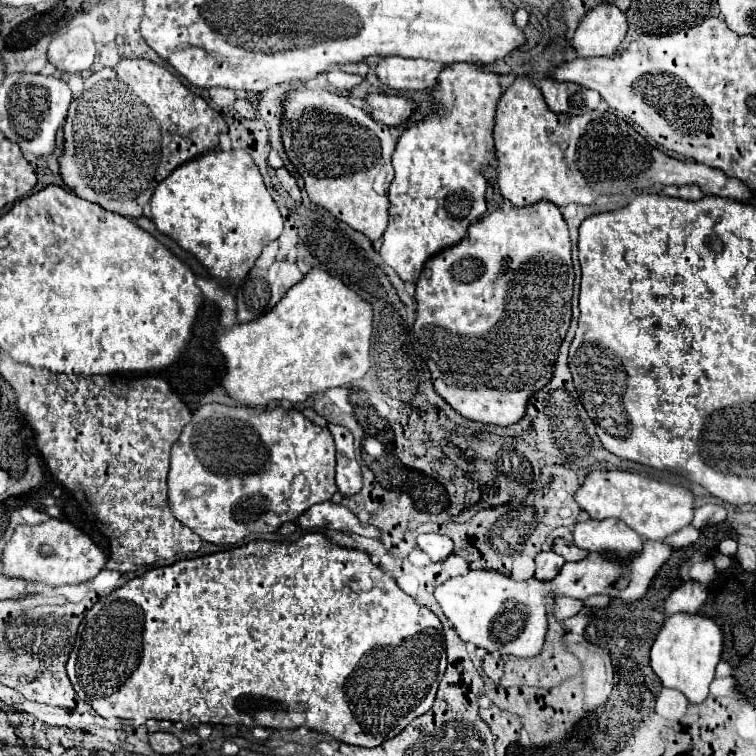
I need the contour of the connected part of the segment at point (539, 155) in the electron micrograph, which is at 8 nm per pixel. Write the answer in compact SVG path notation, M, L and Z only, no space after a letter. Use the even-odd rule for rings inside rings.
M515 77L515 81L507 87L503 93L497 115L495 115L495 147L497 147L497 159L499 159L499 177L497 185L501 189L501 195L509 199L513 205L533 205L537 201L551 201L555 205L593 205L597 197L601 195L617 195L623 193L625 187L629 189L647 189L655 183L661 185L687 185L697 183L701 191L707 195L721 195L735 201L753 201L753 191L747 189L745 183L739 179L729 179L721 169L713 169L695 161L677 161L665 153L661 153L657 147L649 145L645 137L637 133L635 127L631 127L627 121L617 117L611 111L589 111L585 115L567 115L567 113L553 113L539 87L531 81L531 77Z

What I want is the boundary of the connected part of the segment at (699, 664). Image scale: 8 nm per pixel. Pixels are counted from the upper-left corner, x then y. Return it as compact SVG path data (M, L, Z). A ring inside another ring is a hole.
M675 613L667 617L651 647L651 669L661 683L671 689L679 689L691 703L701 703L709 693L715 667L721 661L723 631L713 617L699 613Z

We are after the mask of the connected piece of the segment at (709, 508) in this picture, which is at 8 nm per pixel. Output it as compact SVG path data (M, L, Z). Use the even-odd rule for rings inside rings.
M707 503L707 505L701 505L697 511L695 511L695 517L693 517L693 525L697 529L705 527L706 525L717 525L717 523L723 523L727 519L727 509L719 503Z

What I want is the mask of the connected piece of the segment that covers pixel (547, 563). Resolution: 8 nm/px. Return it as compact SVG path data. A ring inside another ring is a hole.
M539 551L535 557L535 577L537 579L553 579L559 569L565 565L565 559L553 551Z

